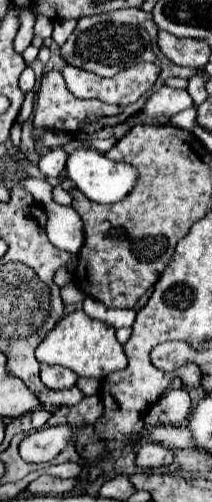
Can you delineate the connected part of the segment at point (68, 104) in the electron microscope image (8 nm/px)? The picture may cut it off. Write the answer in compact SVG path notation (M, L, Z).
M45 73L43 79L41 79L41 87L37 91L37 101L35 101L35 111L33 111L33 125L35 127L41 127L45 131L65 131L65 133L71 133L73 129L77 129L79 125L83 123L89 123L89 121L99 121L99 119L115 119L119 117L119 121L125 121L129 115L137 113L141 107L143 107L145 99L139 99L137 103L133 105L127 105L125 109L121 107L115 107L115 105L107 105L103 101L97 101L97 99L77 99L66 88L63 77L59 77L59 73Z

